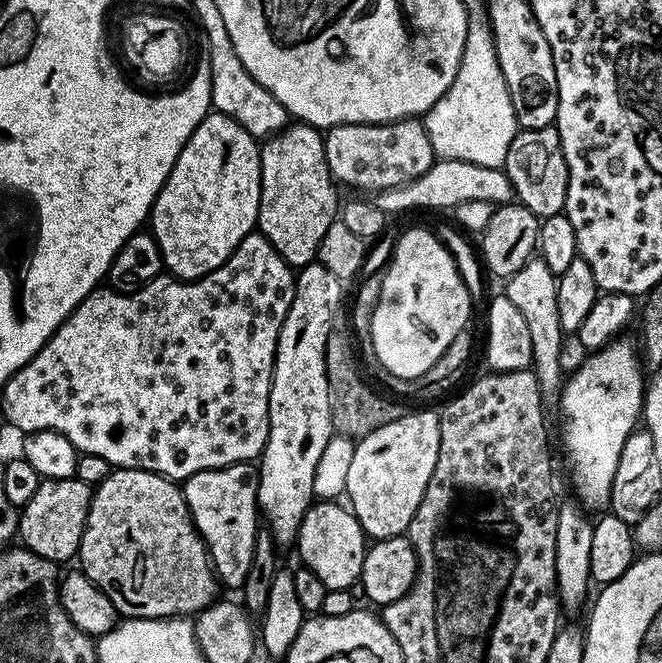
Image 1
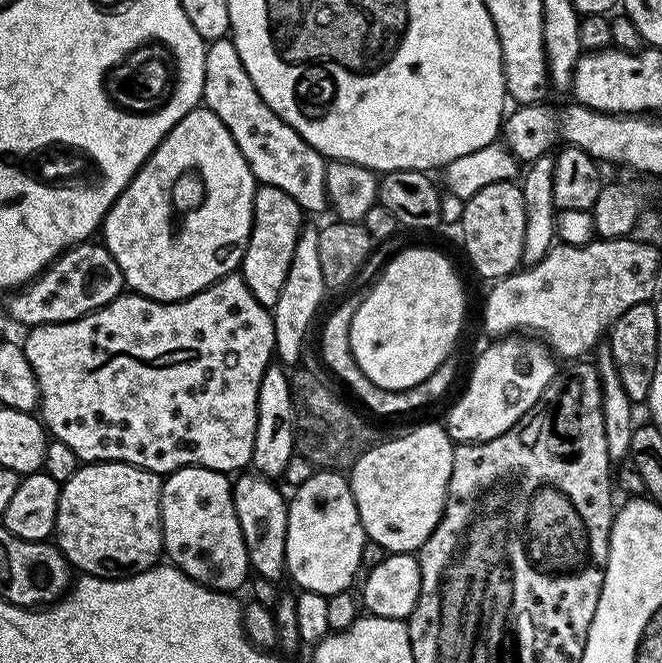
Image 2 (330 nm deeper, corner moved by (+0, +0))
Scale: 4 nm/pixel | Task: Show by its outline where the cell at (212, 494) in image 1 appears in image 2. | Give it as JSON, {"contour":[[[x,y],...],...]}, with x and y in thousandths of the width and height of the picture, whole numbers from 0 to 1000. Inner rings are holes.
{"contour":[[[272,706],[246,719],[242,733],[242,786],[248,807],[248,831],[252,843],[289,875],[323,893],[361,894],[361,887],[376,879],[378,858],[372,817],[366,811],[366,793],[353,769],[352,725],[337,712],[316,706]]]}

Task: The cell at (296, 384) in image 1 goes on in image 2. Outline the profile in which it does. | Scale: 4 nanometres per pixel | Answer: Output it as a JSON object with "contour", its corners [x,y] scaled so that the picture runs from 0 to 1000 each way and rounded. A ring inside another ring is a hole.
{"contour":[[[462,341],[453,350],[450,371],[444,371],[444,389],[438,395],[438,407],[432,413],[432,425],[426,431],[426,443],[420,443],[420,456],[411,471],[414,486],[414,510],[417,511],[415,541],[424,551],[447,549],[453,543],[453,529],[459,525],[459,511],[465,507],[465,493],[483,465],[483,451],[492,445],[486,401],[480,391],[480,353],[483,344]]]}

